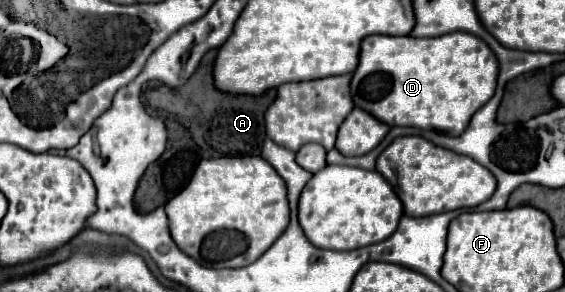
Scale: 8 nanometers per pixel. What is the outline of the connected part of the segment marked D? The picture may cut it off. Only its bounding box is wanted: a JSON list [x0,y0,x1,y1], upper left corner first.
[352,31,498,135]

